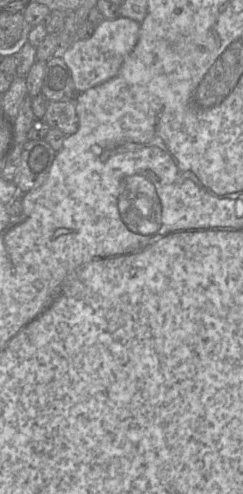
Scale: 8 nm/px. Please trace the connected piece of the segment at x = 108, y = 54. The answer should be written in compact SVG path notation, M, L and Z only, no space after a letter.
M120 16L114 20L105 19L90 38L78 39L66 50L61 50L60 54L71 72L76 91L85 92L115 78L135 48L140 28L141 24L130 18Z

